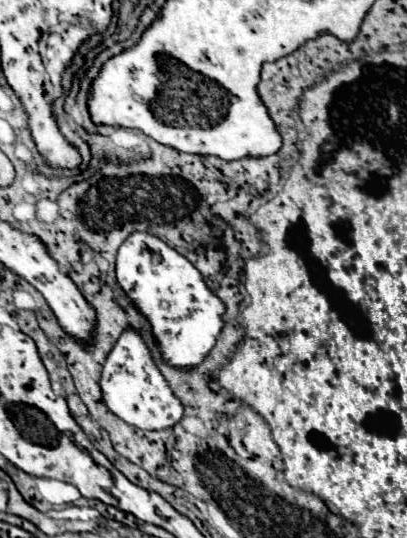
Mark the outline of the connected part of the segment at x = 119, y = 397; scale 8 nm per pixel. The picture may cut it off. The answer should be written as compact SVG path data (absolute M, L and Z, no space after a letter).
M124 332L112 352L108 354L108 360L102 370L100 388L106 406L124 422L142 428L142 430L164 430L174 426L180 416L180 402L174 398L172 390L168 388L166 380L162 378L160 370L154 366L150 352L138 332Z

